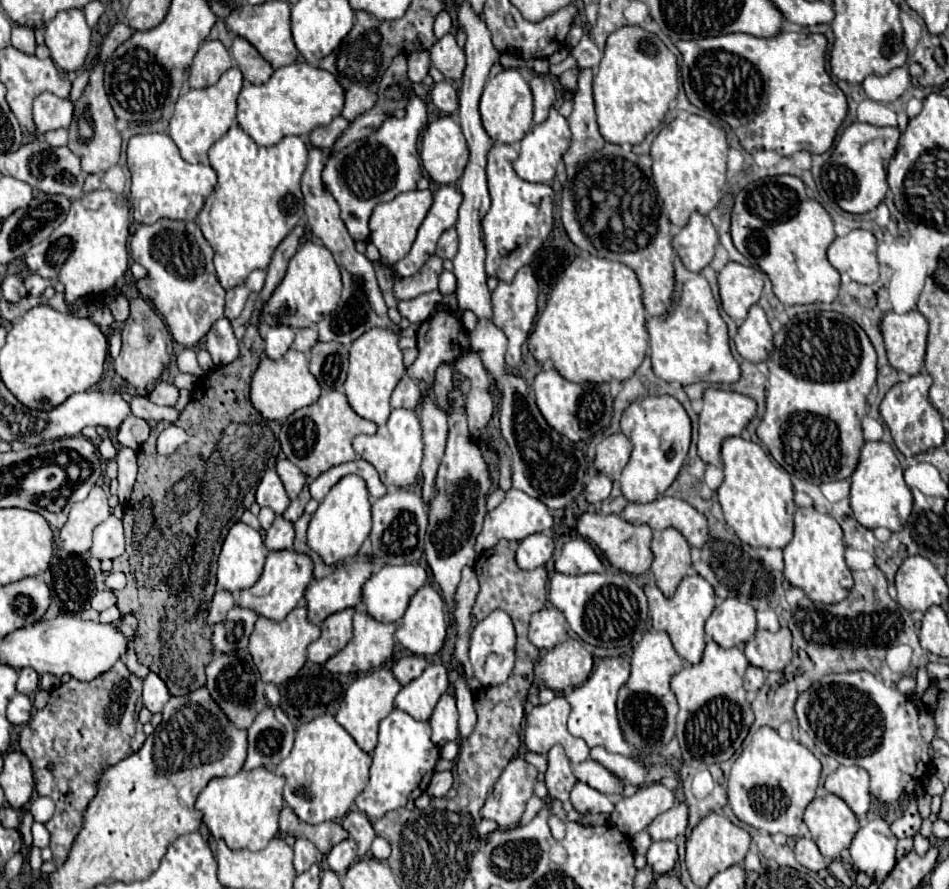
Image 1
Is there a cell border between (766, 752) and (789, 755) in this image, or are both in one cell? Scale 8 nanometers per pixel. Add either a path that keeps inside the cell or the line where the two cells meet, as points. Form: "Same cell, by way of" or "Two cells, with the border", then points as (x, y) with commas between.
Same cell, by way of (776, 762)

